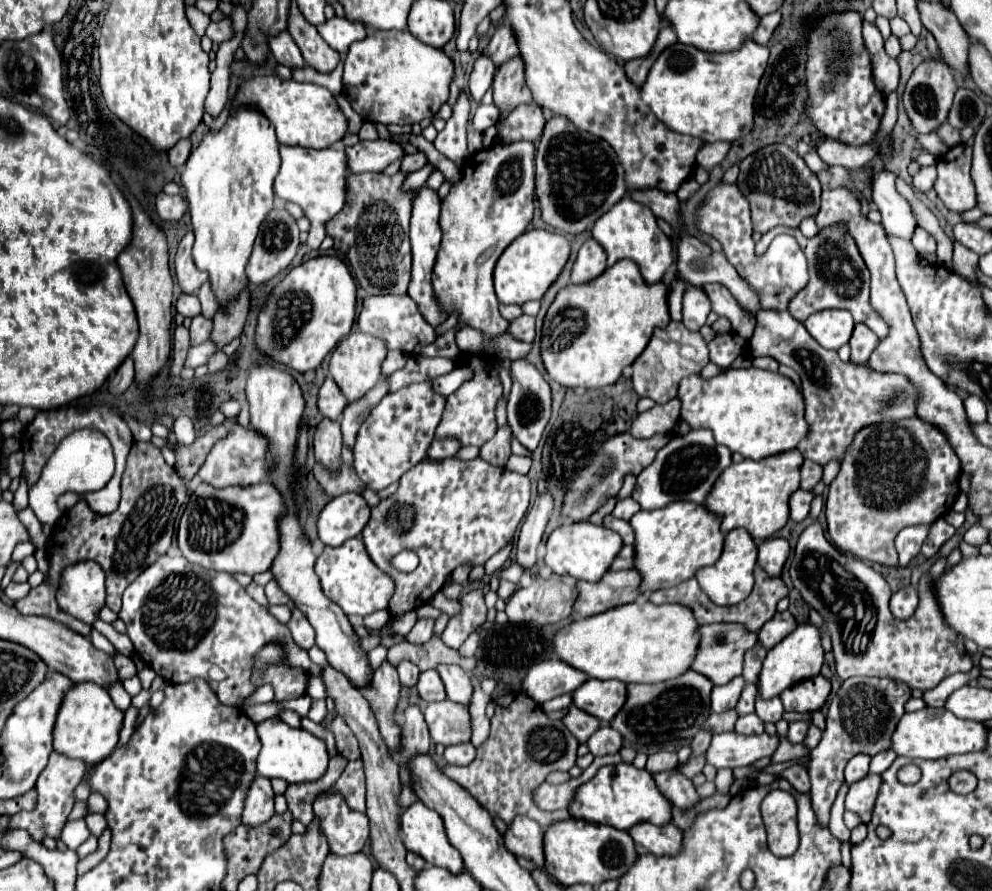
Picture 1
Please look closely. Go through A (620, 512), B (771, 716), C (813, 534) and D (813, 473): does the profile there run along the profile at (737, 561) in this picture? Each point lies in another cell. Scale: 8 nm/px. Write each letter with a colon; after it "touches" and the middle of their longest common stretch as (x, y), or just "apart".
A: apart
B: apart
C: apart
D: apart

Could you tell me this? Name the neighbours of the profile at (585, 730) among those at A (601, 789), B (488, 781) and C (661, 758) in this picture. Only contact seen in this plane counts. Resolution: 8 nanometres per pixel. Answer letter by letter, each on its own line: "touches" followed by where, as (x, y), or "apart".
A: apart
B: touches (570, 731)
C: apart

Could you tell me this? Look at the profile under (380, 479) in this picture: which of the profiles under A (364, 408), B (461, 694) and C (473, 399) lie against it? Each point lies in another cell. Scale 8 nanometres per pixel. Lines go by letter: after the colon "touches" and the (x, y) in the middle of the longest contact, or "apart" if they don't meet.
A: touches (366, 419)
B: apart
C: touches (440, 419)

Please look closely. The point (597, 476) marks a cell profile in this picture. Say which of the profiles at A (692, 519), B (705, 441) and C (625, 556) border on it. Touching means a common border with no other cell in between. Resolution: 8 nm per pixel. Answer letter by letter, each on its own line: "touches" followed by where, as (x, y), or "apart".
A: apart
B: touches (654, 457)
C: apart

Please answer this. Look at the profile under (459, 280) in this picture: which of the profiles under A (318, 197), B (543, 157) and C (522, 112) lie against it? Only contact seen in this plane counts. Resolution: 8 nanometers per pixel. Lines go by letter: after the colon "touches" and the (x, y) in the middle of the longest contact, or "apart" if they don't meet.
A: apart
B: touches (534, 173)
C: touches (517, 141)

